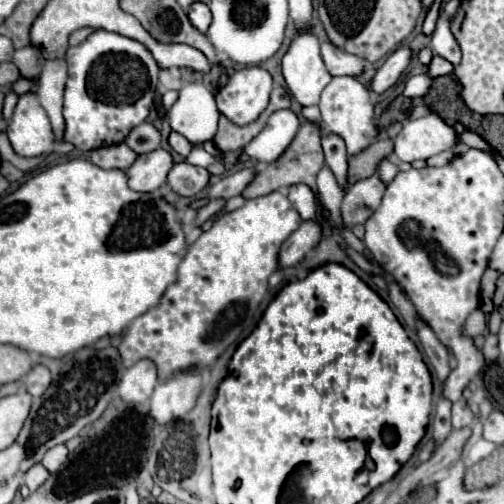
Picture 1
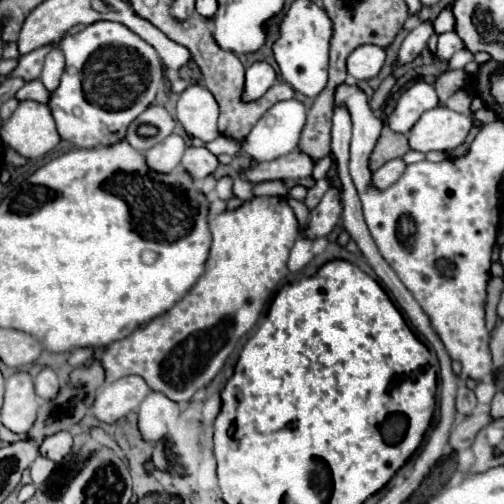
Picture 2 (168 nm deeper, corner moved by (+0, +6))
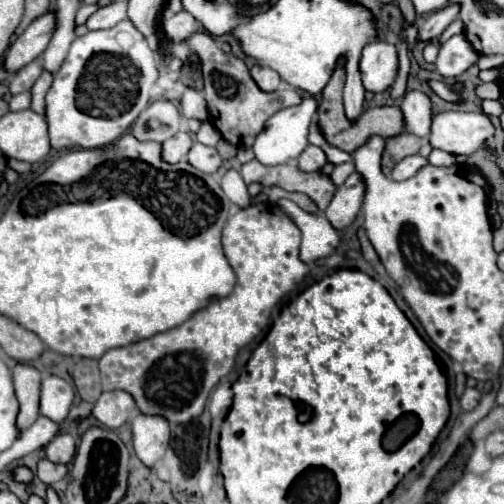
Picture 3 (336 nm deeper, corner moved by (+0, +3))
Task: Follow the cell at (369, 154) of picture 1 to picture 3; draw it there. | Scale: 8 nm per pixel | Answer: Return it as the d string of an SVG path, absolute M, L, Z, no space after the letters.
M410 133L394 135L392 139L386 139L386 147L382 153L382 169L392 169L396 163L400 163L408 155L416 155L422 145L422 139Z

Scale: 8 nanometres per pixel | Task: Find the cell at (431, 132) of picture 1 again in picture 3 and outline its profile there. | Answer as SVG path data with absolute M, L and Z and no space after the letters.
M446 111L432 117L428 141L434 149L452 155L472 155L494 135L494 125L484 113Z

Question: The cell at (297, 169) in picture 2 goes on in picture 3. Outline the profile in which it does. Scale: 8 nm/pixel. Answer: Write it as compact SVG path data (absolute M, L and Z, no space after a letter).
M308 145L300 157L296 159L296 167L300 171L306 171L306 173L312 173L312 171L320 171L326 163L326 155L320 147L314 147L314 145Z

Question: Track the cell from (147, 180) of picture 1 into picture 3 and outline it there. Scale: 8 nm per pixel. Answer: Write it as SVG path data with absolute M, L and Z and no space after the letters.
M180 131L162 143L162 159L166 163L178 163L186 157L190 147L192 147L192 137L186 131Z

